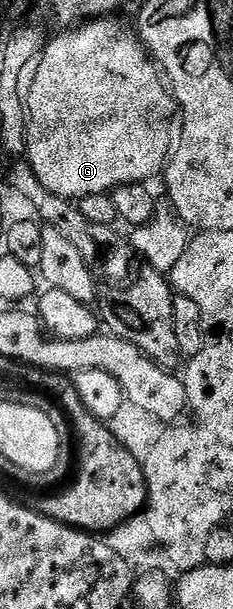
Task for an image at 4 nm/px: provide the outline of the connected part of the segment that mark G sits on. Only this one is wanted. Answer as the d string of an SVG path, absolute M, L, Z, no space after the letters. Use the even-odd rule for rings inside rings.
M95 18L73 30L66 30L63 36L58 36L49 41L46 51L42 53L33 69L34 81L29 81L28 91L24 96L26 105L26 151L25 159L35 172L41 185L45 186L52 194L58 195L64 200L77 202L85 196L105 196L113 193L116 188L128 188L142 186L153 176L161 177L172 155L172 136L170 140L170 119L176 116L176 101L164 79L163 73L157 64L150 59L150 54L142 41L138 39L138 33L133 27L125 28L117 24L114 18Z

